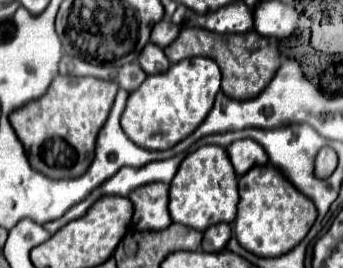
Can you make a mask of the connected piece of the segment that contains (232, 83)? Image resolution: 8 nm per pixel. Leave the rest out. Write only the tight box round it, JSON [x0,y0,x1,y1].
[165,27,281,99]

